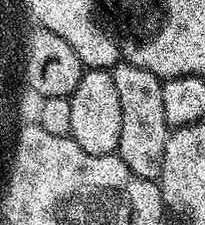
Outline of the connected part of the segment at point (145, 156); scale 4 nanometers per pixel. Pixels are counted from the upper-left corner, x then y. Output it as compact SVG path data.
M119 61L111 69L118 101L122 103L122 136L118 136L118 153L134 176L159 179L166 140L170 127L166 111L162 108L162 79L146 68L138 68L126 61Z

